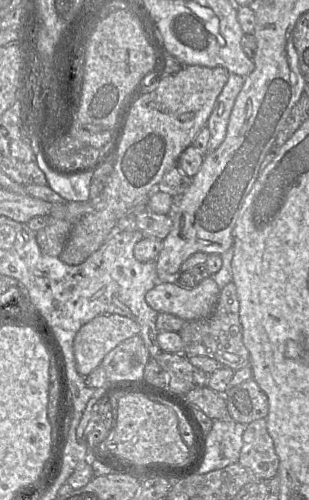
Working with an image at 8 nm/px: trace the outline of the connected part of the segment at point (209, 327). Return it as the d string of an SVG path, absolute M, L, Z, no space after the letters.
M231 281L220 290L212 315L207 318L186 322L180 332L178 332L183 341L183 354L187 357L209 357L234 371L250 366L250 354L242 339L239 308L236 286Z

